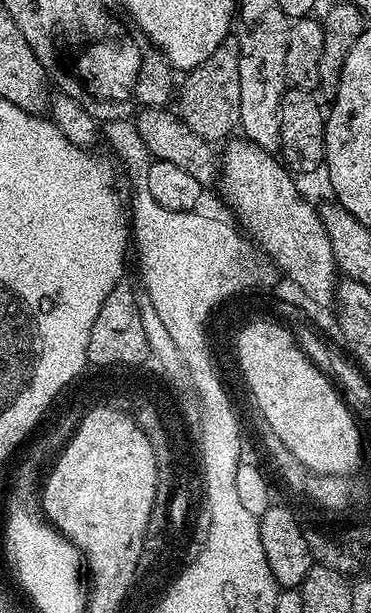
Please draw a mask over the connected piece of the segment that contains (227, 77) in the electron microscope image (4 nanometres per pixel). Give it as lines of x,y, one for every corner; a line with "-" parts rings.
229,34
209,54
209,58
201,66
190,69
187,76
182,77
177,88
177,100
179,96
179,108
177,114
202,140
218,142
226,141
232,135
231,131
238,129
239,115
241,114
241,81
240,81
240,57
238,50
238,38
235,34

